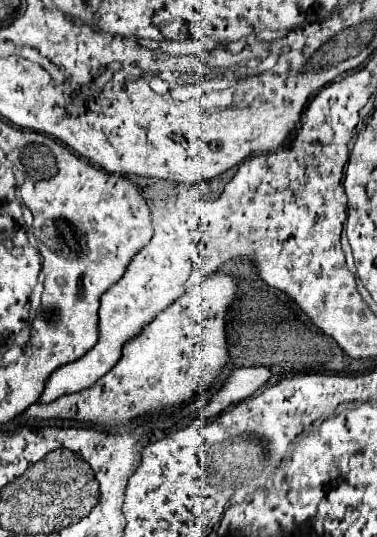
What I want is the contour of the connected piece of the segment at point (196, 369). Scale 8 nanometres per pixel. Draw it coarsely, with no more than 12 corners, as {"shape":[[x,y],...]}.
{"shape":[[209,276],[91,388],[21,418],[115,426],[205,392],[233,276]]}

